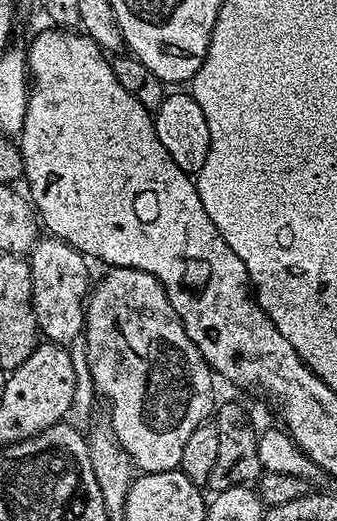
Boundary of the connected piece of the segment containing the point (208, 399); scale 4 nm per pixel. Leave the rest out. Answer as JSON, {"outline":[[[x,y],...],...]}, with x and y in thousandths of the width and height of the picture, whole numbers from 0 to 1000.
{"outline":[[[329,512],[312,524],[318,528],[294,543],[288,537],[276,545],[249,582],[249,653],[255,651],[249,672],[261,685],[261,708],[273,716],[282,752],[300,764],[303,758],[315,764],[315,774],[326,779],[320,818],[338,829],[338,837],[350,841],[356,856],[386,873],[386,883],[398,887],[401,898],[421,908],[436,904],[513,904],[540,894],[546,852],[570,833],[570,823],[582,823],[596,812],[614,810],[638,787],[641,772],[635,774],[632,758],[638,722],[629,718],[623,702],[605,693],[593,670],[582,670],[570,647],[558,647],[522,593],[510,593],[510,578],[499,578],[493,559],[475,547],[475,539],[463,539],[463,532],[389,512]]]}

